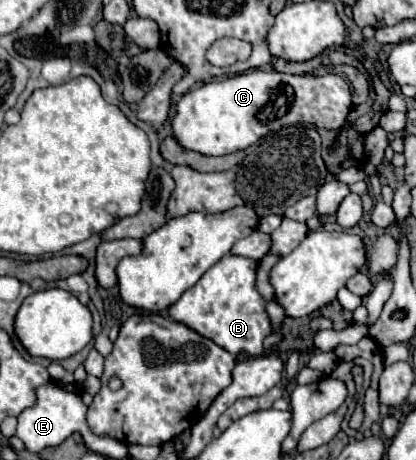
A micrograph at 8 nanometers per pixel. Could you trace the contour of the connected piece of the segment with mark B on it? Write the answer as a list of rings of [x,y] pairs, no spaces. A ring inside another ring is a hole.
[[[225,255],[209,271],[205,271],[203,277],[191,289],[187,289],[177,303],[171,305],[169,315],[199,335],[215,341],[231,355],[245,353],[249,357],[259,357],[263,353],[263,341],[271,333],[271,321],[265,309],[265,299],[255,289],[255,277],[255,259]]]

